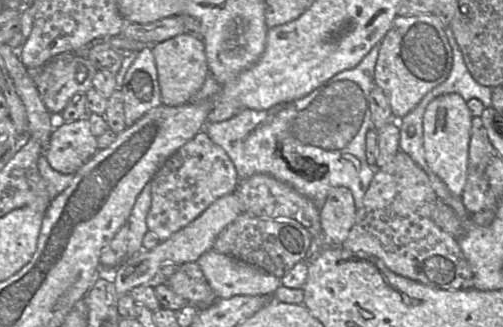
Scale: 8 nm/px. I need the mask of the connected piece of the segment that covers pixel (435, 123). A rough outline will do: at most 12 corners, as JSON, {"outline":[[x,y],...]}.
{"outline":[[438,96],[423,117],[425,158],[454,197],[467,182],[467,102]]}

